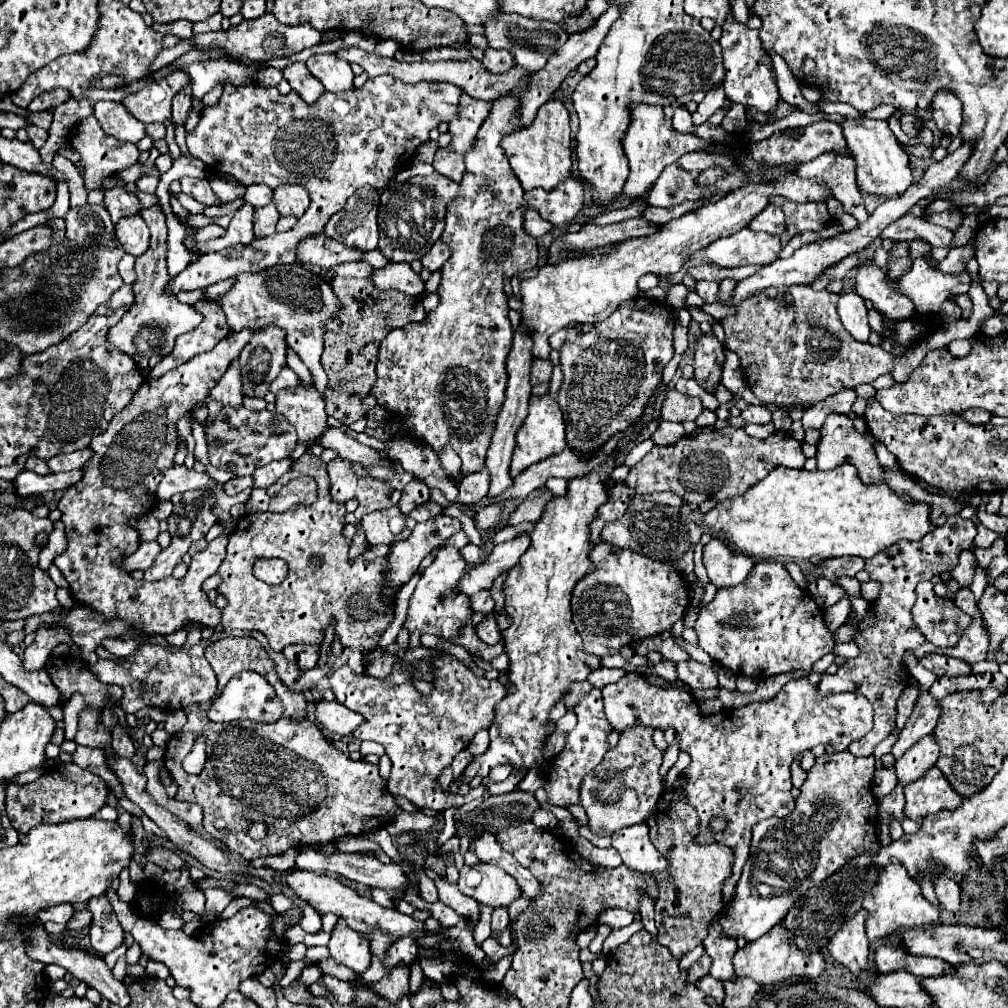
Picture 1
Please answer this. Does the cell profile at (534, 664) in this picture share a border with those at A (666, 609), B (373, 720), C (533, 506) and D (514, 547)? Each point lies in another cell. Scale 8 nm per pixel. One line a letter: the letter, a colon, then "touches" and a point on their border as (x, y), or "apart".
A: touches (571, 610)
B: touches (494, 709)
C: touches (543, 508)
D: touches (521, 556)

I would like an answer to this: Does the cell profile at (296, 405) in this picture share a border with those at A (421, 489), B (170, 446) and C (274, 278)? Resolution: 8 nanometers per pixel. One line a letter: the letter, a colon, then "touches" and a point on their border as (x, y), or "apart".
A: apart
B: apart
C: touches (318, 391)

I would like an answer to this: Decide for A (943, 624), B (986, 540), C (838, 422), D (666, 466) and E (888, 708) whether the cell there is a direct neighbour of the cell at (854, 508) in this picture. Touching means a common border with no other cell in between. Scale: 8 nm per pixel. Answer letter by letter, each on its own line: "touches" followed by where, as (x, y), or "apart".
A: apart
B: apart
C: touches (856, 470)
D: touches (762, 479)
E: touches (901, 541)

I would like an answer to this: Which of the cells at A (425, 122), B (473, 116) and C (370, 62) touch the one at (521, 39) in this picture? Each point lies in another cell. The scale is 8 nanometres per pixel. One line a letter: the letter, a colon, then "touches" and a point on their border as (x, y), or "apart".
A: apart
B: apart
C: touches (524, 68)

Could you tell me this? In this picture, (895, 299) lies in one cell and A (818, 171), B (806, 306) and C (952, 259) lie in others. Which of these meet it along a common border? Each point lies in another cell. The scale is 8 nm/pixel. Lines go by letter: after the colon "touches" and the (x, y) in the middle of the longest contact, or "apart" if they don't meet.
A: apart
B: apart
C: apart

